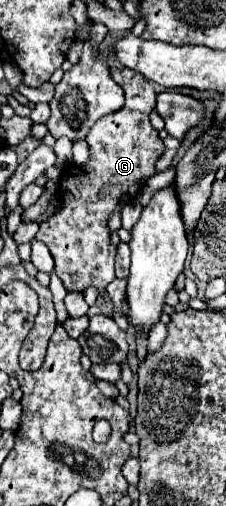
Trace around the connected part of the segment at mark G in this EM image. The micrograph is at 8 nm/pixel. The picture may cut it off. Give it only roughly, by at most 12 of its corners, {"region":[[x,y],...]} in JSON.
{"region":[[108,61],[126,103],[98,121],[90,161],[60,175],[40,225],[68,291],[114,281],[106,225],[164,143],[154,87]]}

